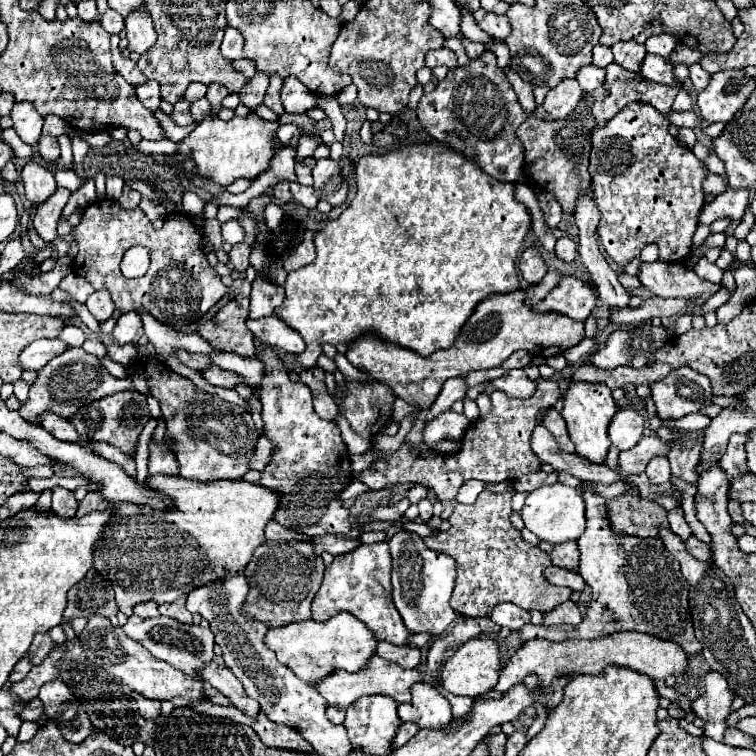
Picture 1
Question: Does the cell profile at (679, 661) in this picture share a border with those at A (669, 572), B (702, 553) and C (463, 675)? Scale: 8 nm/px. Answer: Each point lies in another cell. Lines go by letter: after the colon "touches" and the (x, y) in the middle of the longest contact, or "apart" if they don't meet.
A: touches (613, 633)
B: apart
C: touches (498, 676)

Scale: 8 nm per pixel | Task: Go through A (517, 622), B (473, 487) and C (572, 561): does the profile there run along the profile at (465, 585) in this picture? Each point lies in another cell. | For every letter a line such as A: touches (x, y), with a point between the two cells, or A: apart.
A: touches (507, 602)
B: touches (472, 502)
C: touches (544, 551)

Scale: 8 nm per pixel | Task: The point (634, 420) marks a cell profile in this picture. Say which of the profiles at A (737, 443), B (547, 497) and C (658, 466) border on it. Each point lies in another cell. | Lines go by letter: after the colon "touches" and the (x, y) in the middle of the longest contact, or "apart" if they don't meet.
A: apart
B: apart
C: apart

